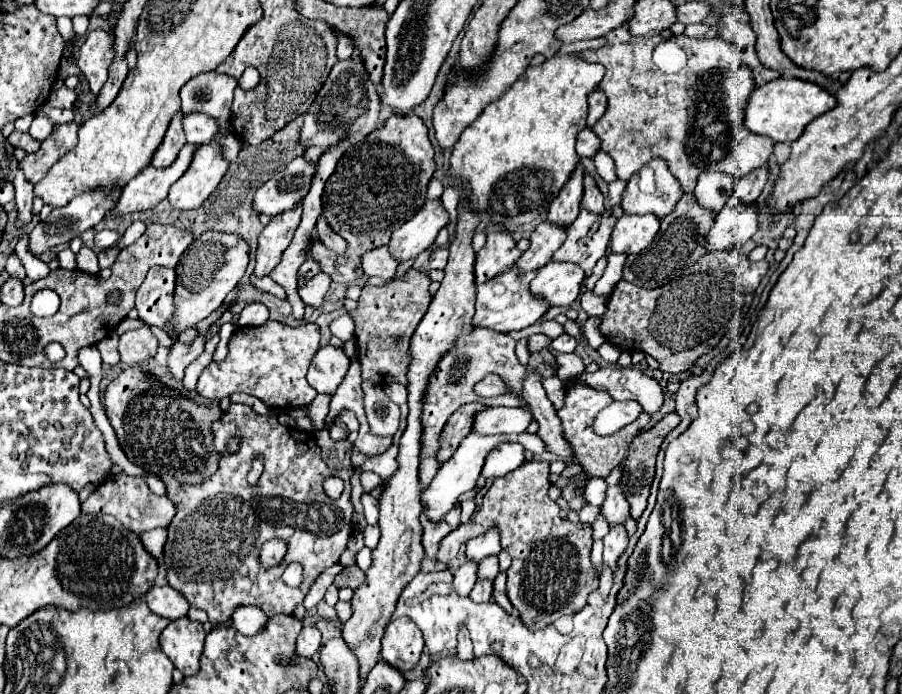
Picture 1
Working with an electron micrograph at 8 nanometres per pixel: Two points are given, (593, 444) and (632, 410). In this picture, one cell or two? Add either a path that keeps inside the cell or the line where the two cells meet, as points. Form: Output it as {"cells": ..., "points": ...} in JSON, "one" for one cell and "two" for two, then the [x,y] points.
{"cells":"two","points":[[614,402],[602,411],[599,411],[592,424],[592,430],[604,438],[608,438],[608,436],[623,430],[625,426],[633,423],[642,412]]}

